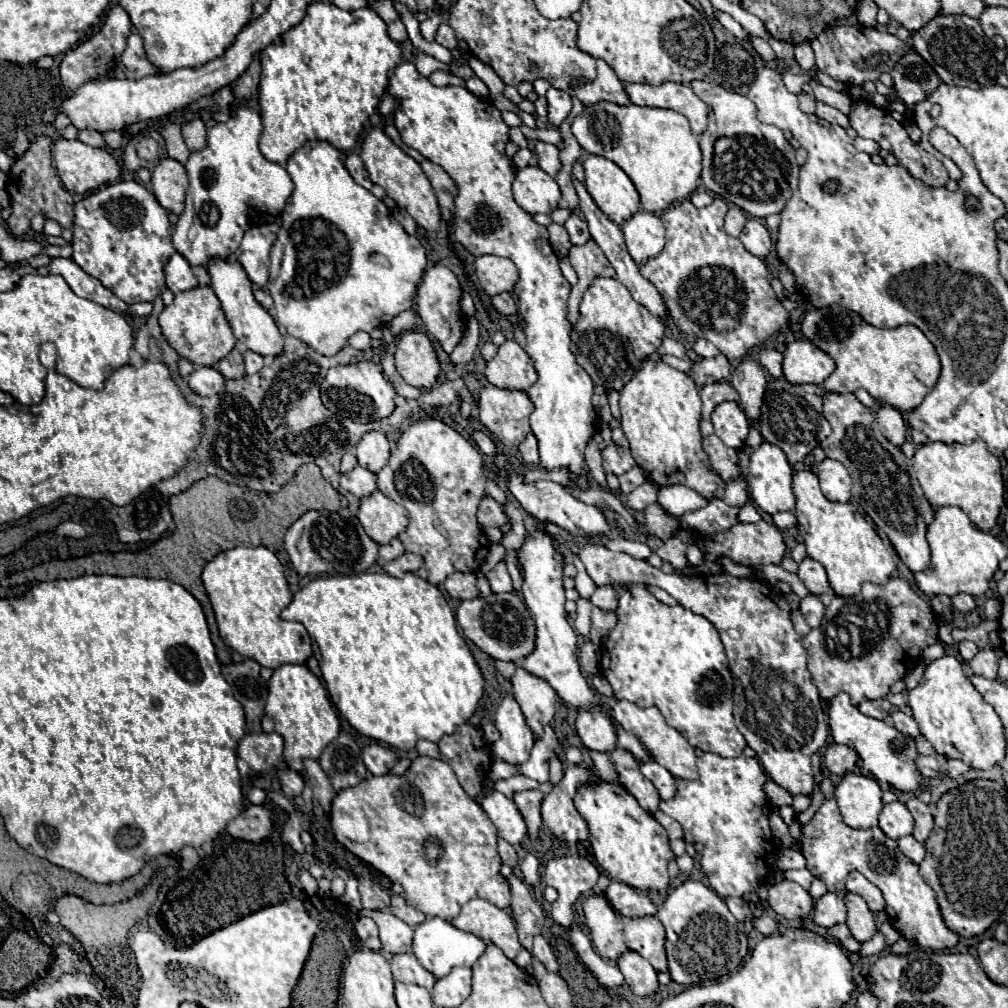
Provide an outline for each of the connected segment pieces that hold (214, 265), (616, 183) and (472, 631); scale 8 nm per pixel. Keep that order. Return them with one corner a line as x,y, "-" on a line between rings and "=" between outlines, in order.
209,258
207,262
207,272
211,278
211,288
215,292
215,296
221,300
225,318
237,338
237,342
247,348
253,350
261,356
277,356
279,352
283,352
283,336
277,328
277,324
273,322
273,318
269,316
269,312
255,300
253,290
251,290
251,280
247,276
247,272
243,270
243,266
239,262
229,262
223,258
=
589,154
583,160
583,168
587,192
609,220
623,224
639,210
639,194
633,182
615,162
=
489,594
485,598
465,600
457,608
457,624
461,626
463,634
483,652
499,660
519,662
535,644
535,624
527,606
517,594

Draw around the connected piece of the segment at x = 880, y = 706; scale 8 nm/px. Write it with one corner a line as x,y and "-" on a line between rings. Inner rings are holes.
879,698
879,700
863,700
859,706
857,706
865,716
871,716
871,718
877,718
877,720
885,720
891,712
891,704
887,698

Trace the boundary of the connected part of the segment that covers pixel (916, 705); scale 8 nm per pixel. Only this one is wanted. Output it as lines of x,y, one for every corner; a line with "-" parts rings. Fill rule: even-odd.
947,654
933,660
925,668
923,682
919,682
917,688
909,690
909,706
921,734
933,744
933,748
941,756
959,758
977,770
987,770
1003,762
1007,746
1003,724
995,710
969,682
963,672
963,664
955,656

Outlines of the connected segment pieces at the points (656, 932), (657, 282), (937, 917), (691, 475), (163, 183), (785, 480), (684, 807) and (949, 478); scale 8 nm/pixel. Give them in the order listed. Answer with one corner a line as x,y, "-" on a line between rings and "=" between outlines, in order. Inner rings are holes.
597,894
583,900
583,912
587,926
591,928
593,946
603,960
619,960
621,954
625,954
625,950
633,950
641,954
645,960
649,960
657,972
669,972
667,954
665,954
665,928
655,916
643,916
643,918
619,916
617,912
613,912
605,896
=
715,196
715,200
705,208
693,206
689,198
667,208
665,212
677,212
677,216
675,214
663,216
663,224
667,228
665,248
647,264
641,264
639,270
659,290
661,298
669,308
671,320
683,334
695,336
695,338
703,336
705,340
713,342
729,360
741,360
755,346
763,344
769,336
779,332
787,324
789,312
775,298
775,292
769,284
769,272
763,260
757,256
751,256
743,248
739,238
733,238
725,232
723,218
727,210
729,210
727,202
719,196
=
825,798
823,804
819,806
819,810
815,812
815,816
801,828
801,852
807,860
807,870
825,882
829,892
841,892
843,884
845,884
845,876
853,870
859,870
871,884
875,884
883,896
885,896
885,912
893,924
893,928
907,940
917,942
921,948
925,950
933,950
933,952
941,952
941,950
953,950
959,942
959,934
955,934
953,930
947,928
941,908
937,904
937,896
933,892
933,888
925,882
925,878
919,874
919,866
915,862
911,862
903,852
899,852
899,846
895,840
887,838
881,828
873,828
873,830
855,830
849,828
839,814
837,802
835,798
=
649,358
643,362
643,368
633,376
631,382
625,384
621,394
621,428
631,444
631,454
635,462
643,468
645,476
655,482
657,486
669,484
687,484
689,488
697,490
705,498
723,498
723,480
715,476
707,466
707,456
701,448
701,398
699,390
691,376
671,368
669,364
661,362
659,358
=
163,158
151,174
151,188
165,210
181,214
189,188
185,166
173,158
=
763,442
751,452
747,468
747,484
753,502
767,514
777,514
795,508
791,492
791,464
781,448
=
705,752
699,762
699,778
675,778
675,782
675,798
663,800
659,808
683,826
687,842
703,844
699,862
709,886
721,898
745,898
757,892
771,874
767,860
773,850
769,806
763,790
767,776
757,758
721,758
713,752
=
983,440
969,444
945,444
945,442
927,442
917,446
913,456
913,466
917,470
917,480
923,488
923,494
933,508
941,506
959,506
971,518
971,522
989,532
1000,514
1003,506
1005,483
999,460
987,450

